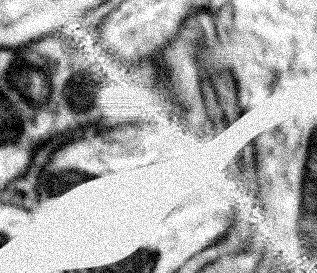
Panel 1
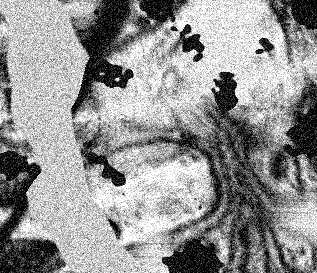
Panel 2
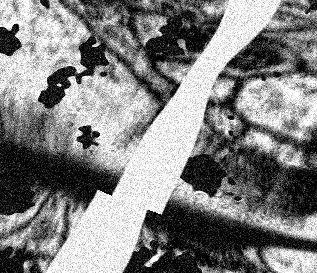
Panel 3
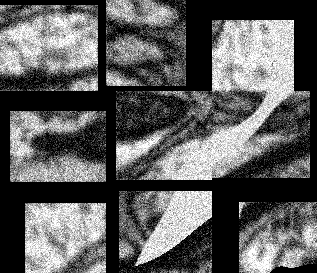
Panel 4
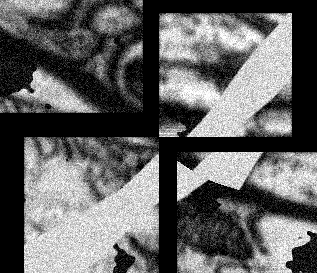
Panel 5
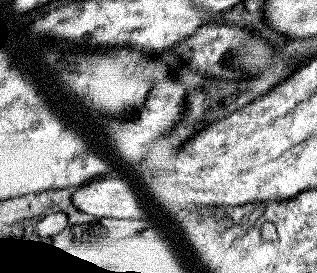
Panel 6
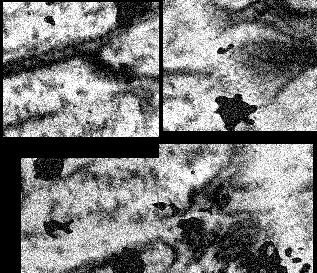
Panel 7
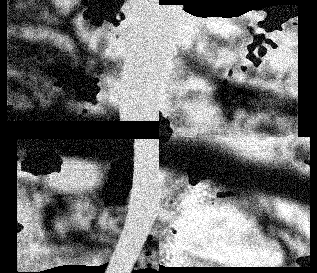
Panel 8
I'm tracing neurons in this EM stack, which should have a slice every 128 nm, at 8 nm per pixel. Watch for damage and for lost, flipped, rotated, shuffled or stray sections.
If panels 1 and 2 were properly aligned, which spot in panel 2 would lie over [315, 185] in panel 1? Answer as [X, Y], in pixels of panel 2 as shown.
[276, 160]

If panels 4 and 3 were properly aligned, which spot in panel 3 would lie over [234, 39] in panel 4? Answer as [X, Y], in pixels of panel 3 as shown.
[68, 47]

